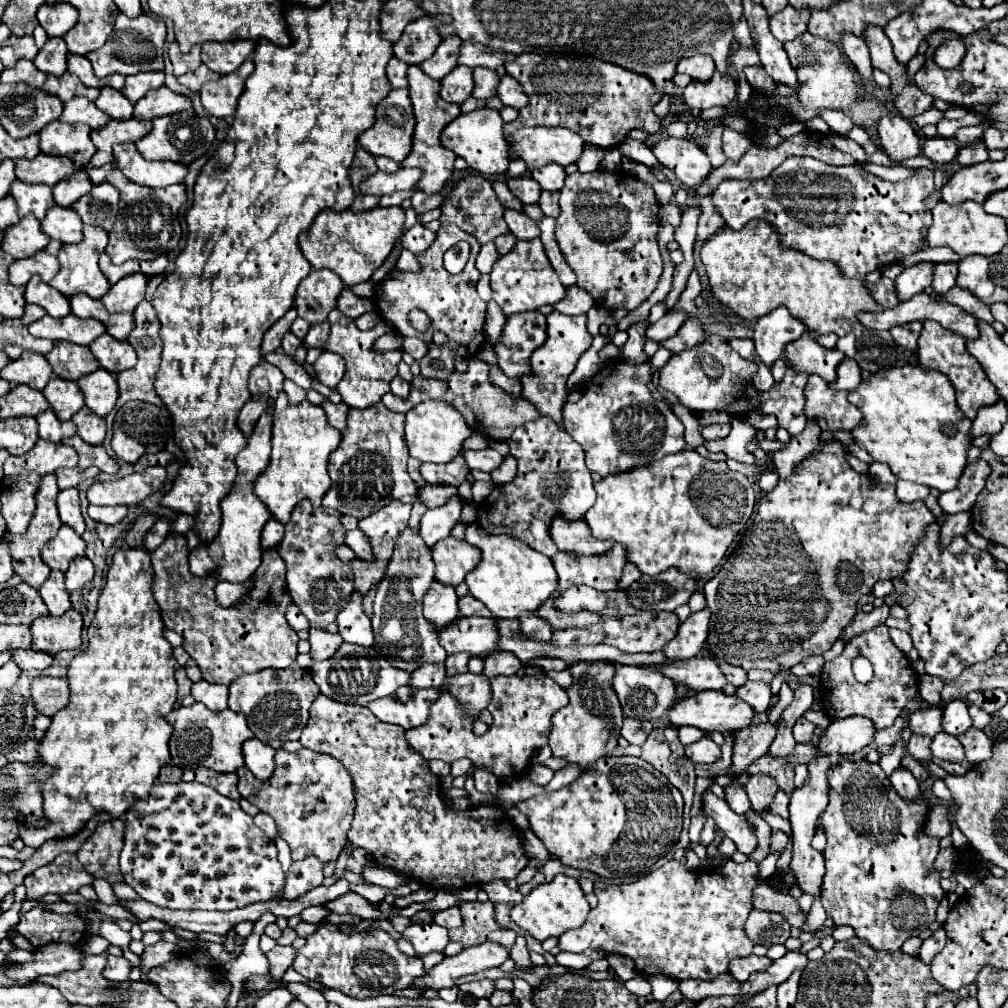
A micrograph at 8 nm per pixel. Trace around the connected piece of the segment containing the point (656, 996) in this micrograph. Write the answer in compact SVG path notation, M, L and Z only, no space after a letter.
M653 976L653 978L649 978L649 982L651 982L651 986L653 986L651 998L653 998L653 1000L659 1000L659 1002L667 1000L667 996L669 996L671 992L675 992L677 986L679 986L675 980L669 980L667 976Z

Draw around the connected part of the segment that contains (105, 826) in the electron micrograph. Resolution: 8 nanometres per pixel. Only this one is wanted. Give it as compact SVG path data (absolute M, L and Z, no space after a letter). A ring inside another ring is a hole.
M121 820L101 822L97 830L81 846L77 858L91 876L105 878L109 884L123 882L119 870L119 854L123 848L123 838L125 838L125 824Z

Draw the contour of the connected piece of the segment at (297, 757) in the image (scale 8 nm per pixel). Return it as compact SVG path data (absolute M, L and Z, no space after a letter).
M307 748L295 754L277 750L275 772L269 780L257 780L245 766L237 770L237 776L239 794L275 820L279 836L289 844L295 862L305 856L317 856L325 864L337 860L347 842L355 804L353 778L337 758Z

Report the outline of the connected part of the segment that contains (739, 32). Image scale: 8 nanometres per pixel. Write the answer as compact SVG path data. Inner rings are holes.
M741 18L741 22L739 22L739 24L735 24L735 40L737 40L739 48L755 48L753 38L751 38L751 32L749 32L749 28L747 28L745 18Z

